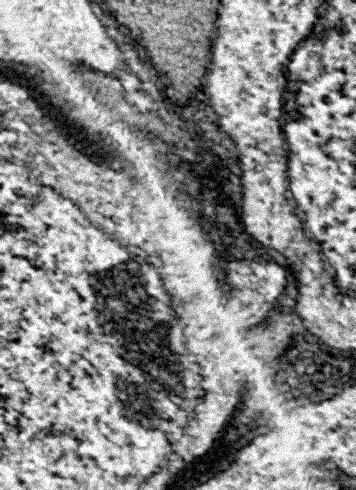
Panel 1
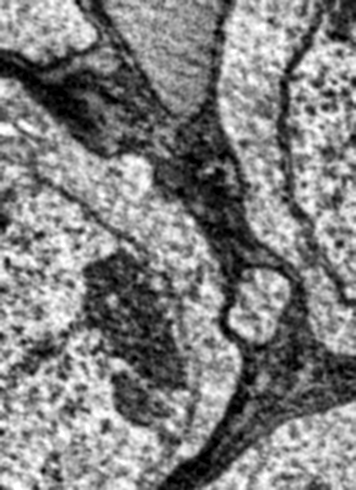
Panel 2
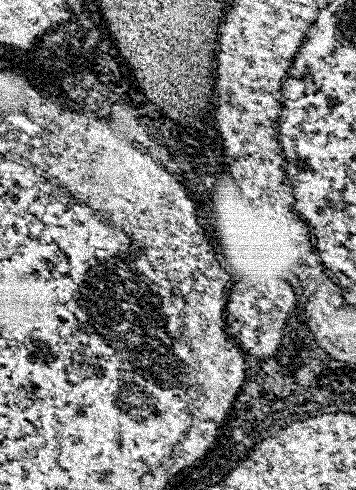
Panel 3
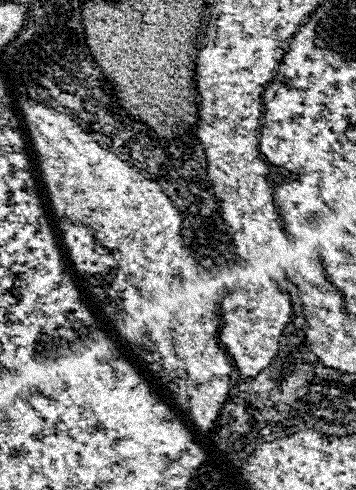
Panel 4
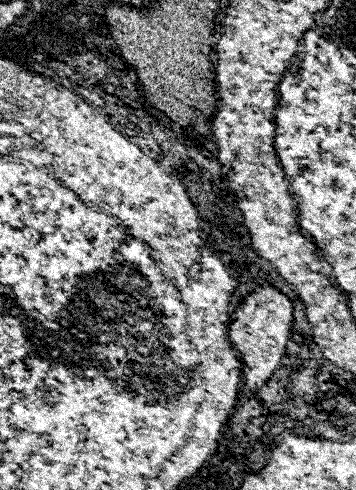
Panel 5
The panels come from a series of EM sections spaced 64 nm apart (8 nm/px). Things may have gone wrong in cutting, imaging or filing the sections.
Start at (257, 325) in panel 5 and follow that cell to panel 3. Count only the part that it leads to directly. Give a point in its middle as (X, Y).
(259, 307)

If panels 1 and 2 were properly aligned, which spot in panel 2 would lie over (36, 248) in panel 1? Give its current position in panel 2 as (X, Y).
(33, 243)

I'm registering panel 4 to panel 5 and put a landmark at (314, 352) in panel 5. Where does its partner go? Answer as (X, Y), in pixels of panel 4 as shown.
(306, 356)

